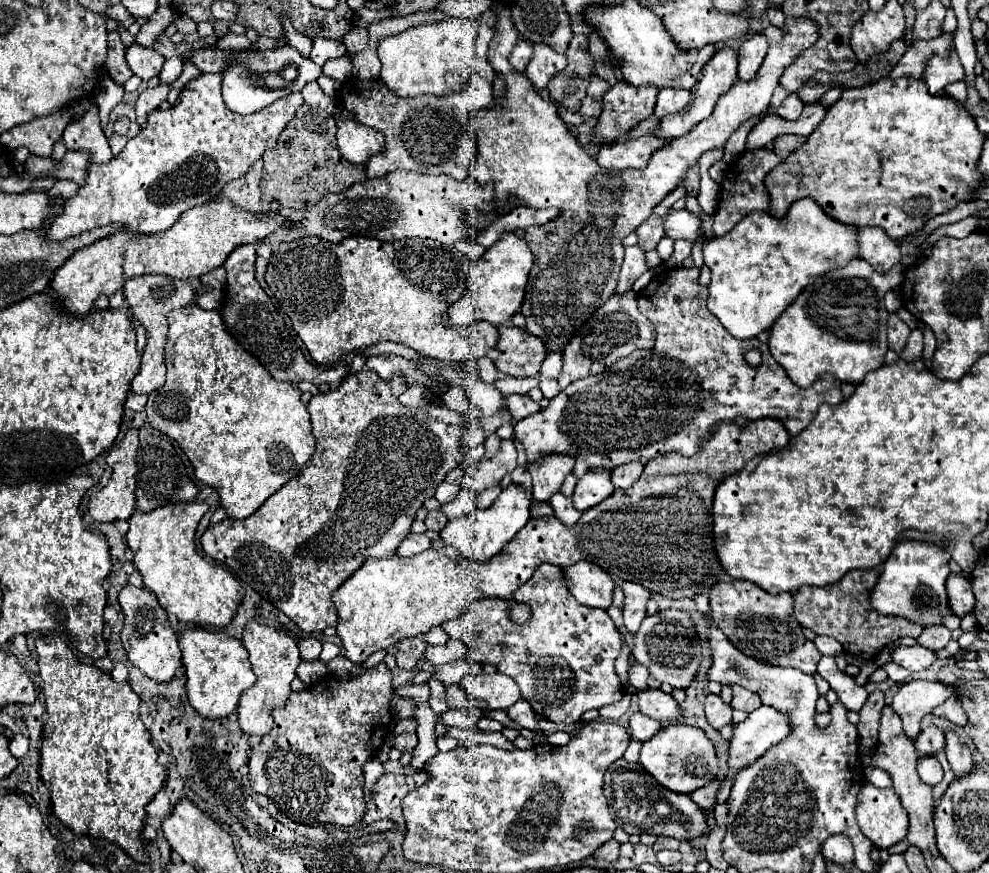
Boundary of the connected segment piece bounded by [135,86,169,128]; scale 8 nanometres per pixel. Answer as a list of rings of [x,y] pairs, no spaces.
[[[155,86],[155,88],[149,88],[149,90],[145,90],[145,92],[139,94],[139,100],[137,100],[137,106],[135,106],[139,128],[143,124],[147,124],[147,116],[155,108],[159,108],[159,104],[167,98],[167,94],[169,94],[169,86],[163,86],[163,88],[161,86]]]

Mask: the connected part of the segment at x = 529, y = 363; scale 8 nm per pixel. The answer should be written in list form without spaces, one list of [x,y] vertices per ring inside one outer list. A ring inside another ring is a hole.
[[[499,326],[499,342],[495,350],[497,370],[515,378],[537,376],[547,356],[547,348],[539,338],[515,326]]]

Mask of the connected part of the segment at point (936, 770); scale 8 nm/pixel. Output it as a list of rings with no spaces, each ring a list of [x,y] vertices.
[[[921,756],[919,762],[917,762],[917,772],[921,776],[921,780],[929,786],[935,786],[941,782],[943,778],[943,768],[939,764],[937,758],[927,758],[927,756]]]

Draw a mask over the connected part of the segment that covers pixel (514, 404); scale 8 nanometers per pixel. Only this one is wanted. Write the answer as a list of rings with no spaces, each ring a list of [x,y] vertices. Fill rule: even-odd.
[[[513,394],[507,398],[509,400],[509,412],[513,416],[513,420],[523,420],[535,412],[541,410],[539,402],[533,402],[529,396],[521,396],[521,394]]]

